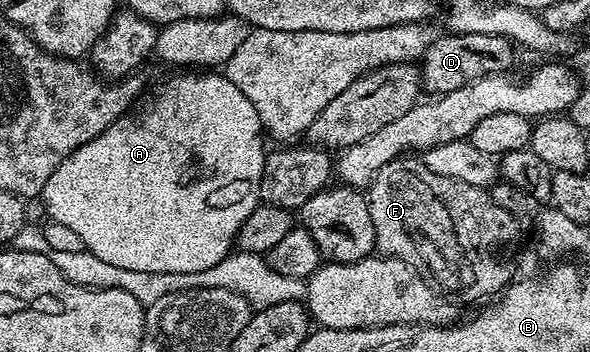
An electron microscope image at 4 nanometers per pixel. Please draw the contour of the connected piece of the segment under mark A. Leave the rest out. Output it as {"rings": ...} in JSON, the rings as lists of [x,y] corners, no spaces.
{"rings":[[[183,71],[180,73],[183,73],[180,77],[171,77],[168,81],[161,82],[151,94],[148,92],[134,108],[128,111],[123,117],[118,117],[108,129],[101,131],[101,135],[97,135],[97,139],[89,139],[89,143],[77,147],[77,151],[73,151],[73,155],[69,155],[69,159],[65,159],[61,163],[61,167],[57,167],[57,171],[53,171],[53,175],[49,175],[49,183],[45,183],[41,194],[41,202],[43,201],[44,207],[47,208],[48,218],[50,218],[51,221],[61,223],[61,227],[69,227],[75,234],[81,235],[81,243],[84,249],[93,255],[97,255],[97,259],[102,259],[104,263],[113,263],[113,267],[121,267],[125,271],[153,271],[154,273],[196,273],[197,271],[209,271],[209,267],[217,267],[217,263],[221,263],[221,259],[225,259],[227,254],[232,252],[235,244],[235,236],[241,227],[241,223],[245,223],[245,219],[249,219],[251,212],[261,204],[259,188],[261,187],[261,179],[265,171],[265,163],[267,162],[269,149],[268,146],[263,146],[265,132],[255,106],[241,93],[240,88],[235,86],[222,72]]]}

